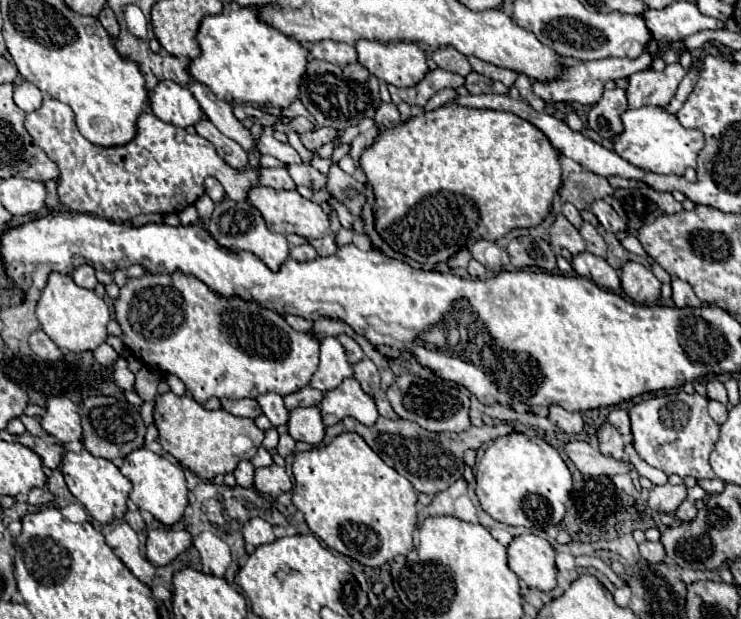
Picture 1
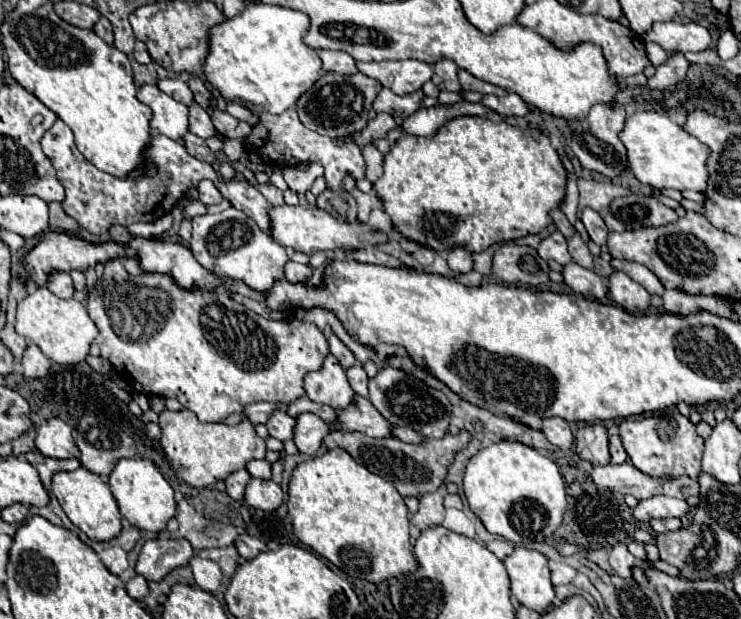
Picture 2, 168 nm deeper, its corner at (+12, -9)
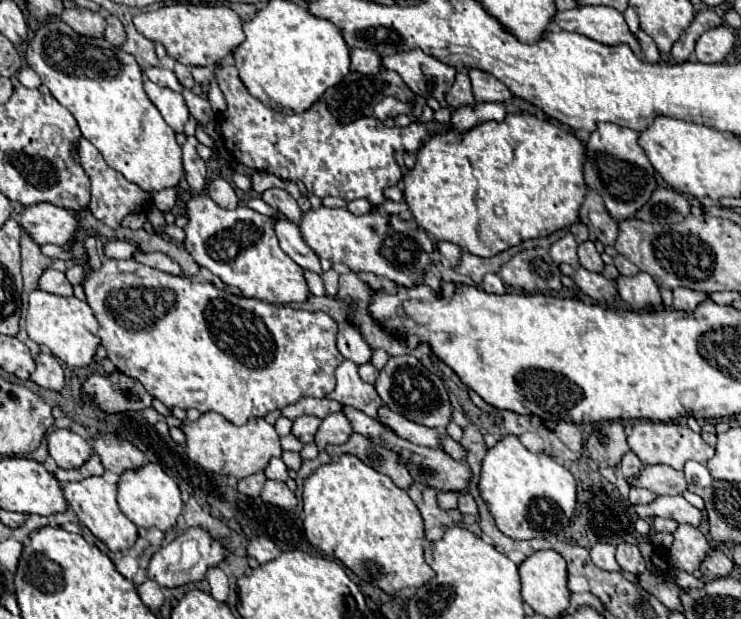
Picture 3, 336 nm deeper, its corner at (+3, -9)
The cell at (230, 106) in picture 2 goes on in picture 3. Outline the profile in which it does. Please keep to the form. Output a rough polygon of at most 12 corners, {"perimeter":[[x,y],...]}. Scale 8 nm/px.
{"perimeter":[[166,4],[133,19],[187,67],[245,41],[225,5]]}

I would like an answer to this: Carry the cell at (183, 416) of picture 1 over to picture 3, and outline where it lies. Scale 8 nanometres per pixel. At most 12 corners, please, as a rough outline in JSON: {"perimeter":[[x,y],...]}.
{"perimeter":[[219,413],[185,421],[187,457],[237,479],[283,449],[273,425]]}

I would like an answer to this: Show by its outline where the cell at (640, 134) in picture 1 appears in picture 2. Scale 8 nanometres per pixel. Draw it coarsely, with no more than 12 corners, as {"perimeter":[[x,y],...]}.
{"perimeter":[[658,111],[620,131],[640,183],[704,191],[708,149]]}

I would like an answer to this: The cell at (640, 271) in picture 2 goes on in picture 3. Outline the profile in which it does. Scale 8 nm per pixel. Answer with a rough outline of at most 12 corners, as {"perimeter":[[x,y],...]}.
{"perimeter":[[623,255],[615,257],[621,275],[637,273],[637,267]]}

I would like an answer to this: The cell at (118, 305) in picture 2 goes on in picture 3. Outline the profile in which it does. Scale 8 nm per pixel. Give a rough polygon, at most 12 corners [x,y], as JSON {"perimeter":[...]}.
{"perimeter":[[135,259],[83,281],[113,365],[235,425],[327,397],[337,321]]}

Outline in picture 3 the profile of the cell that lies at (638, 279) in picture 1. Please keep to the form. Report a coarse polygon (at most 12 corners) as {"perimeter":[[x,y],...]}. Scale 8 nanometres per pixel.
{"perimeter":[[647,273],[619,277],[619,297],[633,311],[659,309],[659,287]]}

